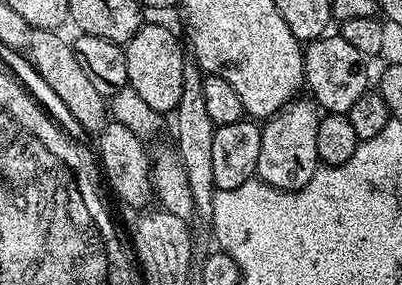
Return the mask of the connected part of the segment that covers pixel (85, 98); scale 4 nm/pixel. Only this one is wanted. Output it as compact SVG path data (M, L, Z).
M32 30L28 35L26 55L32 61L38 77L44 86L68 109L68 114L84 130L99 132L109 117L110 110L106 105L106 96L94 88L94 83L86 77L82 64L74 52L72 42L63 38L63 33L54 30Z

